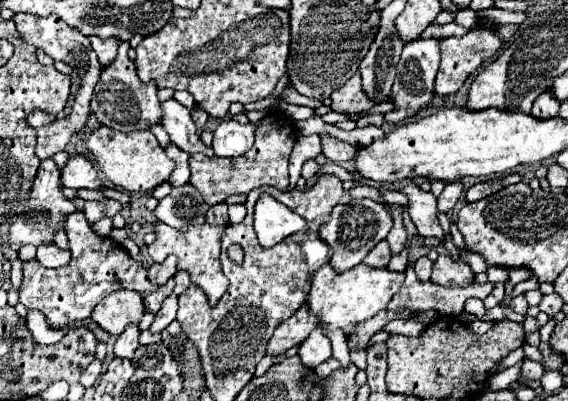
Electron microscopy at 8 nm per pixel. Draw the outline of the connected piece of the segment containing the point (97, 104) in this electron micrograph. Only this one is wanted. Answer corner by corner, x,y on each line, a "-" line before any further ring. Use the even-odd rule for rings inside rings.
125,41
119,45
117,59
103,69
91,99
91,111
97,117
97,121
105,127
111,127
123,133
143,131
143,129
149,129
151,125
161,123
161,101
157,99
157,87
153,83
139,81
133,61
127,57
127,51
129,51
129,43

